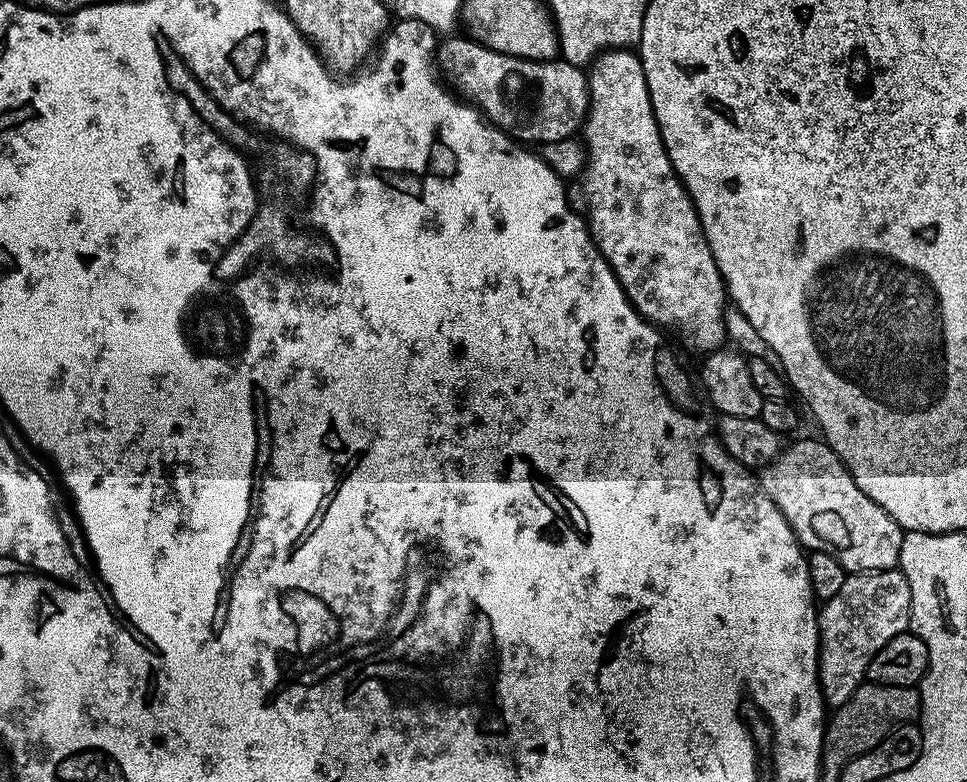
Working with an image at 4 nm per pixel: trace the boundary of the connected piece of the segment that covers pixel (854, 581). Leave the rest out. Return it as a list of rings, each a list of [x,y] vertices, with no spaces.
[[[887,568],[884,572],[858,572],[850,574],[846,578],[846,582],[842,582],[842,590],[838,590],[838,594],[834,594],[834,598],[823,601],[822,607],[818,612],[820,618],[820,671],[818,675],[820,677],[820,687],[824,690],[824,703],[829,709],[835,710],[841,708],[841,706],[859,690],[860,685],[865,683],[868,675],[868,667],[874,658],[874,654],[878,654],[878,650],[882,650],[882,646],[886,646],[886,642],[890,642],[890,638],[909,631],[908,615],[910,614],[911,601],[910,582],[904,577],[903,572],[896,568]]]

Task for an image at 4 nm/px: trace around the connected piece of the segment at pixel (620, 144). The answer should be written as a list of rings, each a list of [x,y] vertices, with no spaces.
[[[612,50],[605,53],[592,70],[588,76],[588,115],[582,125],[582,140],[586,145],[586,171],[582,181],[588,195],[586,219],[592,241],[614,270],[626,298],[639,316],[661,330],[677,332],[696,348],[719,349],[725,343],[724,280],[714,262],[714,254],[710,254],[696,207],[664,149],[639,55],[632,50]]]

